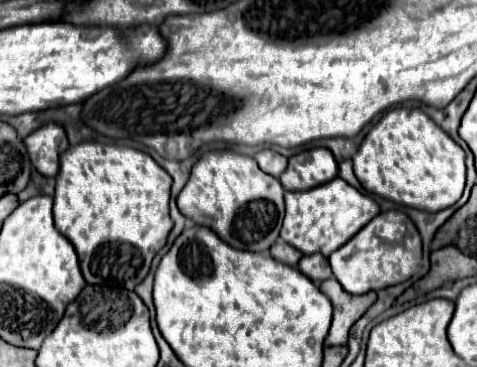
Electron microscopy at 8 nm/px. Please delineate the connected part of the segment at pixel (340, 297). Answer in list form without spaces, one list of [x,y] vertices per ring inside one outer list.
[[[330,277],[326,279],[320,289],[328,295],[328,299],[332,301],[334,307],[334,319],[332,319],[332,327],[328,331],[328,337],[324,341],[326,347],[330,345],[346,345],[348,341],[348,331],[350,327],[368,311],[368,307],[376,301],[376,293],[364,293],[364,295],[352,295],[346,293],[340,283]]]

